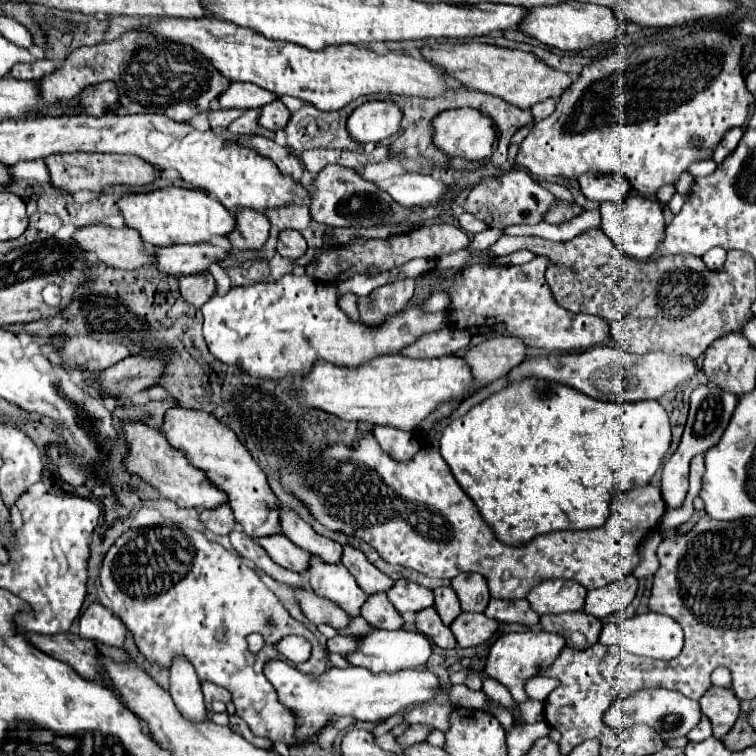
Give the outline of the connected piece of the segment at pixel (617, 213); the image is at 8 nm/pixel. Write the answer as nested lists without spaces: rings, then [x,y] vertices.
[[[631,194],[623,198],[623,202],[607,202],[601,204],[601,230],[613,240],[613,244],[633,260],[649,260],[657,246],[663,242],[665,222],[663,222],[663,206],[655,198],[643,198],[641,194]]]

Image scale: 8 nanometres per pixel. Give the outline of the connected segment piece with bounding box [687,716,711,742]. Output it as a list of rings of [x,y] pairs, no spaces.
[[[707,716],[701,718],[701,722],[691,730],[691,734],[687,734],[687,738],[693,740],[693,742],[705,740],[705,738],[709,738],[709,736],[711,736],[711,722],[707,720]]]

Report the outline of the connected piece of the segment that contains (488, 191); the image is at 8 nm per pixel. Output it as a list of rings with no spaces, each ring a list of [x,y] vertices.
[[[507,170],[501,178],[489,178],[477,184],[465,200],[465,212],[473,214],[487,226],[511,226],[511,224],[539,224],[543,222],[543,210],[555,202],[555,196],[541,188],[525,170]]]

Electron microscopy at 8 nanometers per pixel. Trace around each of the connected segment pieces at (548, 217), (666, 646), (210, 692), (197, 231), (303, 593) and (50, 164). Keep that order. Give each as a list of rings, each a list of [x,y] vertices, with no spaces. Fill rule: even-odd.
[[[557,200],[557,204],[545,214],[545,222],[549,222],[549,224],[559,224],[559,222],[565,222],[565,220],[571,220],[571,218],[579,216],[581,212],[583,212],[581,206],[577,206],[577,204],[567,204],[567,202]]]
[[[657,612],[633,616],[621,622],[617,632],[619,632],[619,646],[625,652],[637,656],[671,660],[683,648],[681,626],[673,618]]]
[[[201,682],[201,688],[203,688],[203,694],[205,694],[205,702],[213,702],[213,700],[221,700],[221,702],[229,702],[231,700],[231,694],[217,686],[217,684],[211,684],[211,682]]]
[[[167,186],[143,194],[125,194],[117,206],[125,226],[137,230],[141,240],[153,246],[209,242],[215,236],[227,236],[235,228],[235,216],[217,198],[195,188]]]
[[[307,586],[305,588],[293,588],[293,592],[295,592],[299,606],[301,606],[301,610],[309,622],[313,622],[313,624],[325,622],[333,628],[343,628],[349,624],[351,618],[347,616],[347,612],[343,612],[337,604],[329,602],[327,598],[317,596],[311,588],[307,588]]]
[[[74,152],[69,154],[51,154],[51,158],[45,158],[45,164],[49,168],[51,184],[59,186],[69,192],[77,190],[93,190],[101,192],[103,188],[127,184],[127,186],[145,186],[155,180],[155,172],[159,168],[143,162],[141,158],[135,158],[131,154],[109,153],[84,153]]]

